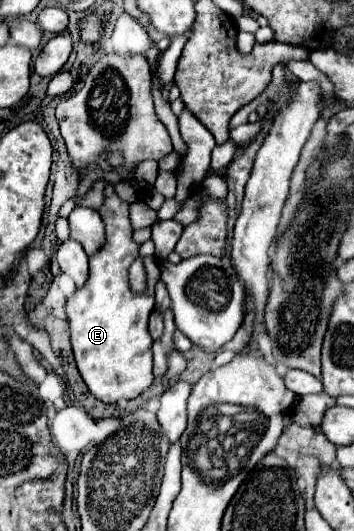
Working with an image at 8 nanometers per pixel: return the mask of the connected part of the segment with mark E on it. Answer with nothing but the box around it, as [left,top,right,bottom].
[66,195,160,403]

